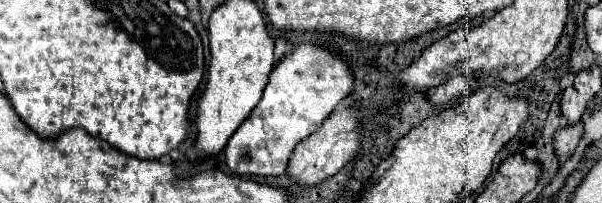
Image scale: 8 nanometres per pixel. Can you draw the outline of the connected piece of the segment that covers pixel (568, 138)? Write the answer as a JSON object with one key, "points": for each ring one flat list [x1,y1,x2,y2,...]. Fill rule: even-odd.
{"points":[[579,122,575,126,565,126,559,130,559,134,557,132,553,134,553,148,559,158,559,164,563,164,571,158,577,144,581,142,581,138,583,138,583,122]]}

